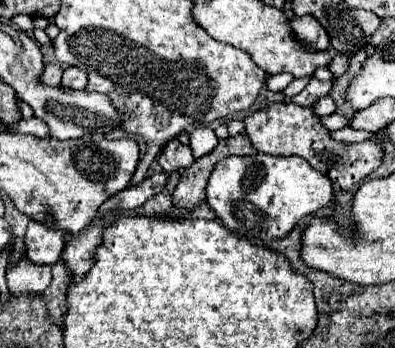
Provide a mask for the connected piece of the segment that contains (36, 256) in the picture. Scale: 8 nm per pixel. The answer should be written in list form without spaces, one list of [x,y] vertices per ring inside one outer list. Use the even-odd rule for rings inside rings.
[[[38,221],[28,223],[26,255],[34,265],[56,265],[64,249],[64,233],[52,231]]]

